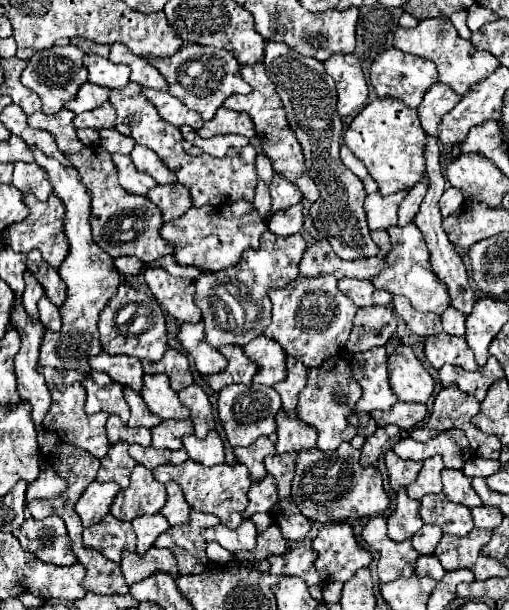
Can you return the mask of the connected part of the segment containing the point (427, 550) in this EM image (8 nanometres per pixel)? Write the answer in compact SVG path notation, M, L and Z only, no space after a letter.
M425 524L419 532L415 532L415 536L411 538L411 542L413 542L413 548L419 554L433 554L435 552L435 546L441 540L441 536L443 536L441 528L437 528L433 524Z

